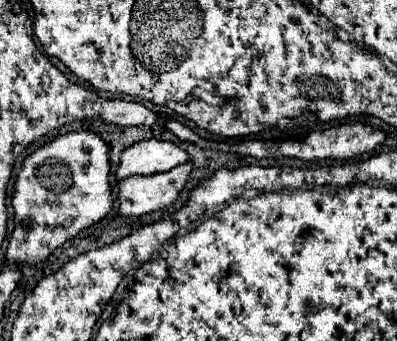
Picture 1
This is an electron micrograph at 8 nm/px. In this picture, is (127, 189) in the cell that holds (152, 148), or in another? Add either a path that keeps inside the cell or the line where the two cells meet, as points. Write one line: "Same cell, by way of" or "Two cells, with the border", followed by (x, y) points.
Two cells, with the border (118, 181), (135, 176), (147, 177), (147, 175), (157, 173), (168, 173), (168, 170), (173, 170), (176, 166), (189, 161)

